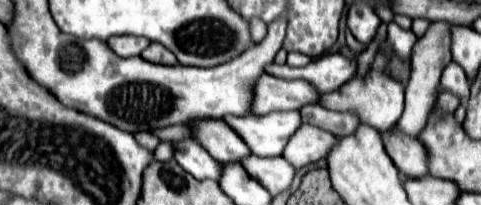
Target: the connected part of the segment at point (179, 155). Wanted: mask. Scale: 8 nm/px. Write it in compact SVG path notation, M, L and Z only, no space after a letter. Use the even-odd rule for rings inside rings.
M192 138L174 142L174 158L188 174L192 174L198 180L220 178L222 166L216 160L212 160L212 156L208 156L208 152L204 152L204 148L196 144Z

